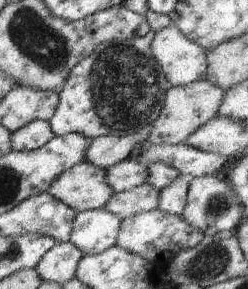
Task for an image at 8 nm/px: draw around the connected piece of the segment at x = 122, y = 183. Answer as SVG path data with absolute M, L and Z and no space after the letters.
M131 158L122 160L105 169L106 183L115 193L128 191L146 182L146 166Z

